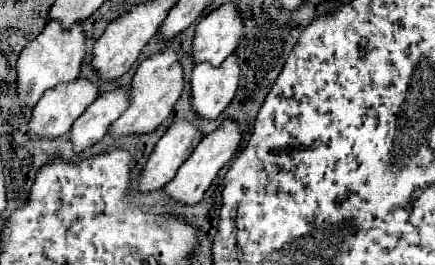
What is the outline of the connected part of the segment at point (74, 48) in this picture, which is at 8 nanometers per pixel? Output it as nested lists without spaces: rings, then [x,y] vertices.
[[[48,21],[44,31],[28,45],[22,49],[20,59],[18,59],[18,95],[22,105],[34,107],[34,103],[42,97],[46,89],[56,87],[58,83],[66,83],[78,77],[80,65],[86,57],[86,31],[84,23],[74,23],[68,29],[62,29],[60,21]]]

